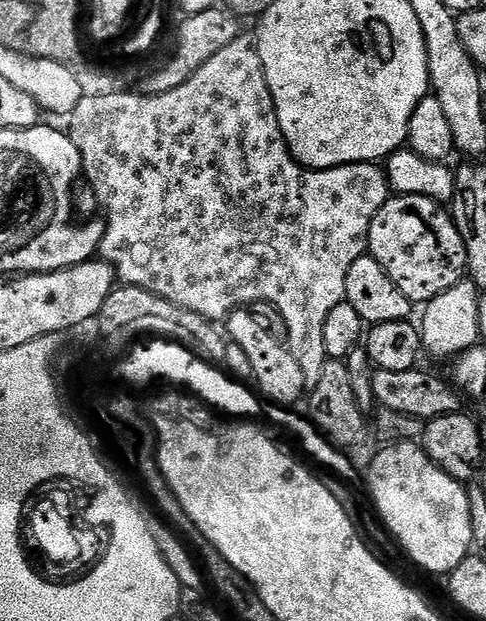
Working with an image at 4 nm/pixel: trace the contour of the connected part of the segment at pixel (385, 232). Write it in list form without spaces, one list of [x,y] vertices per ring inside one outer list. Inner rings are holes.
[[[424,194],[391,195],[376,211],[368,231],[368,253],[388,271],[388,279],[408,295],[412,303],[436,299],[467,276],[464,239],[451,210]]]

